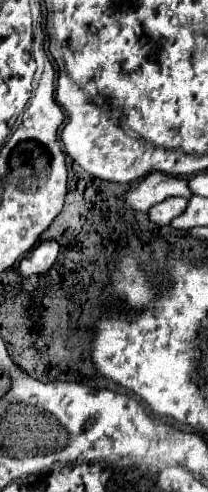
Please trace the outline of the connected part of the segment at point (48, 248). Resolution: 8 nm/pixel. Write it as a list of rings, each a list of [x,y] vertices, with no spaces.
[[[44,241],[34,247],[22,261],[20,261],[20,273],[24,277],[38,275],[48,271],[58,257],[58,243],[56,241]]]

